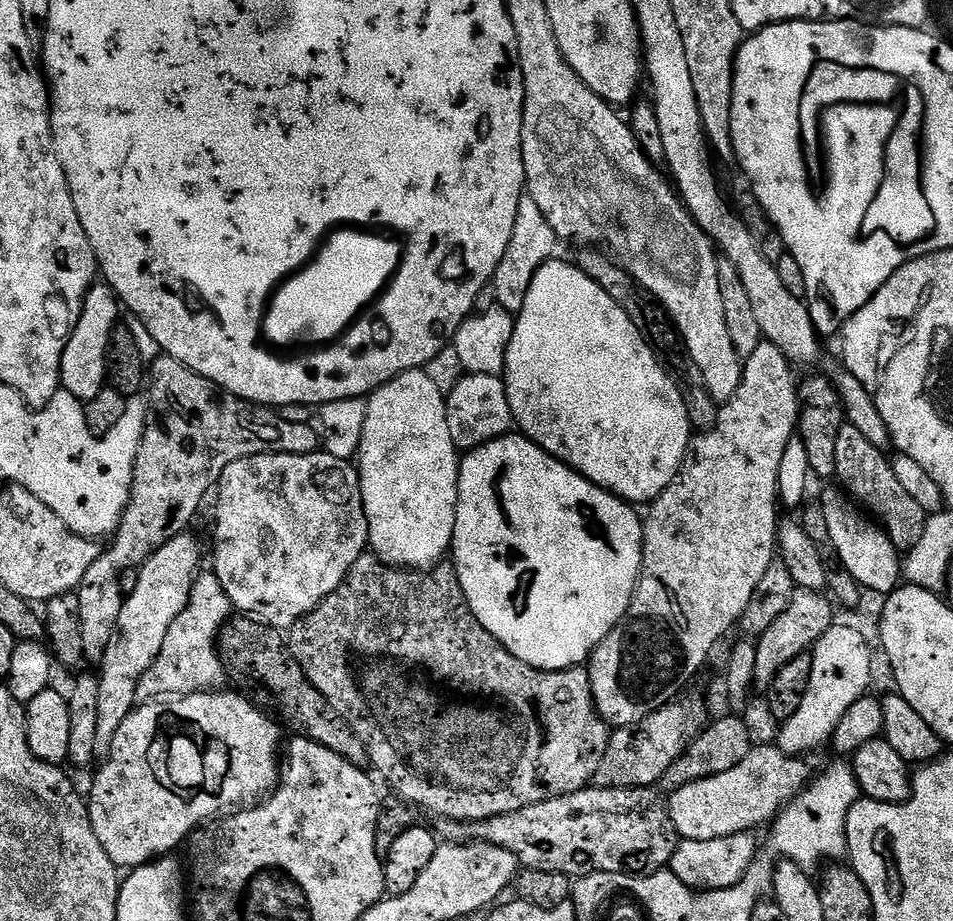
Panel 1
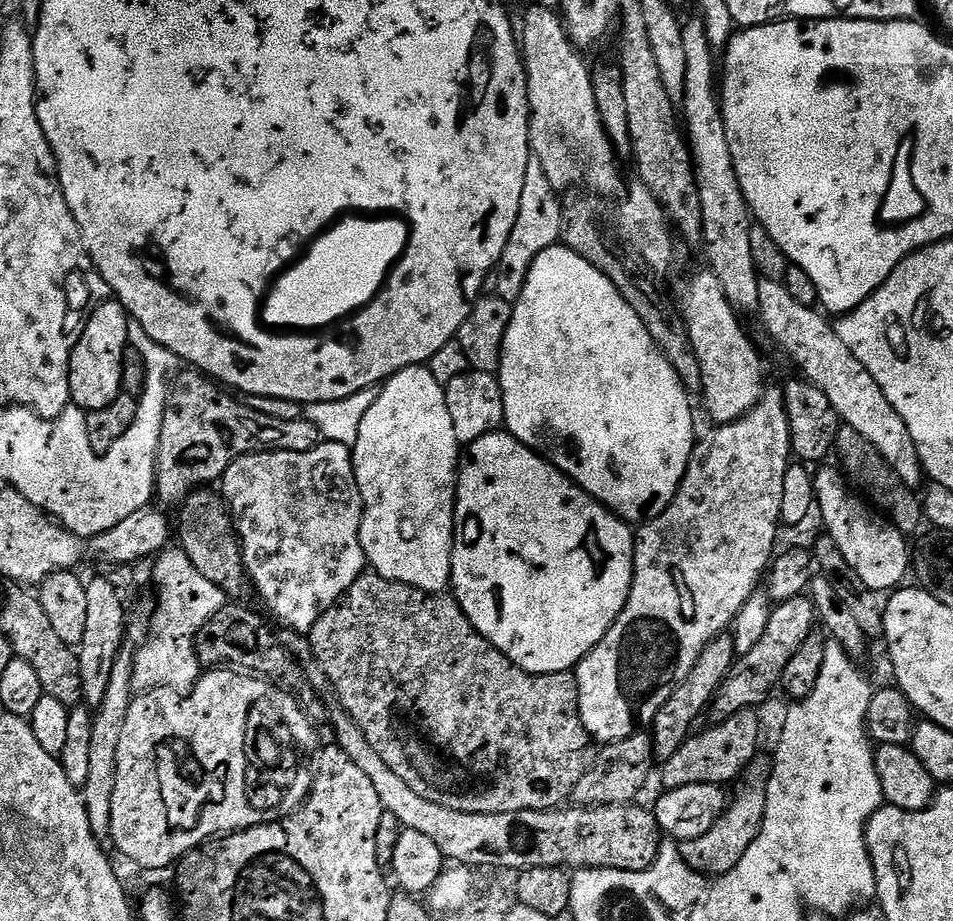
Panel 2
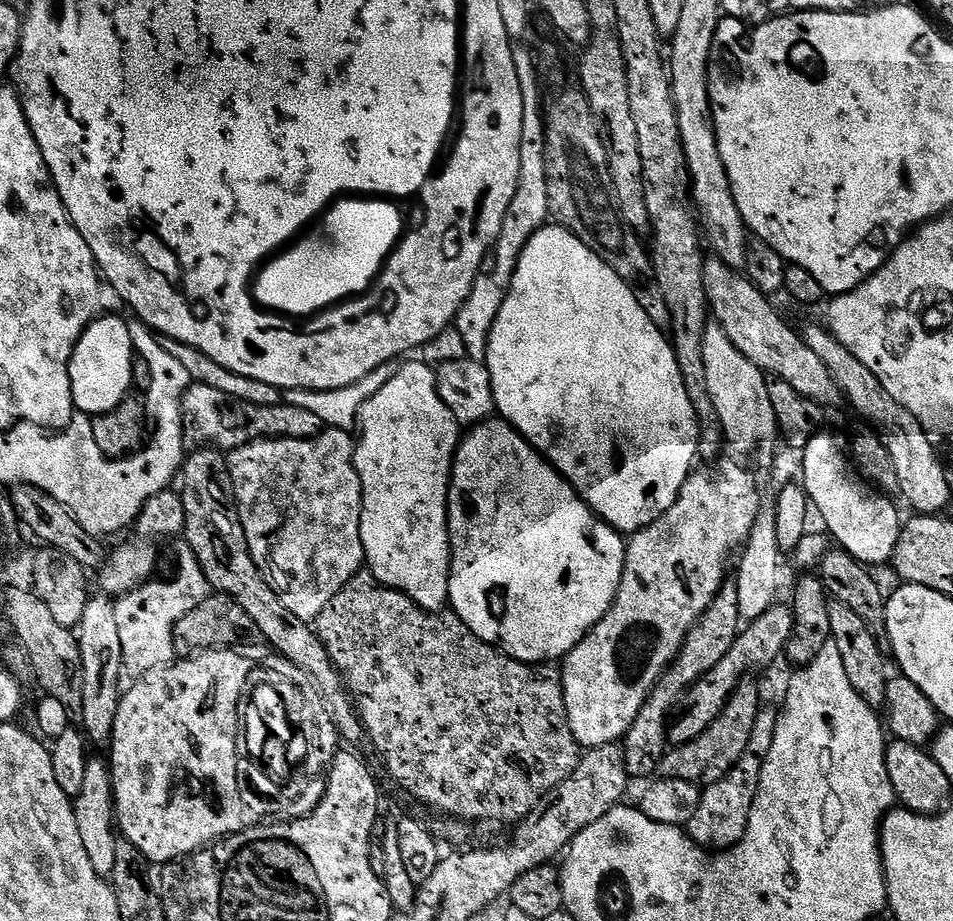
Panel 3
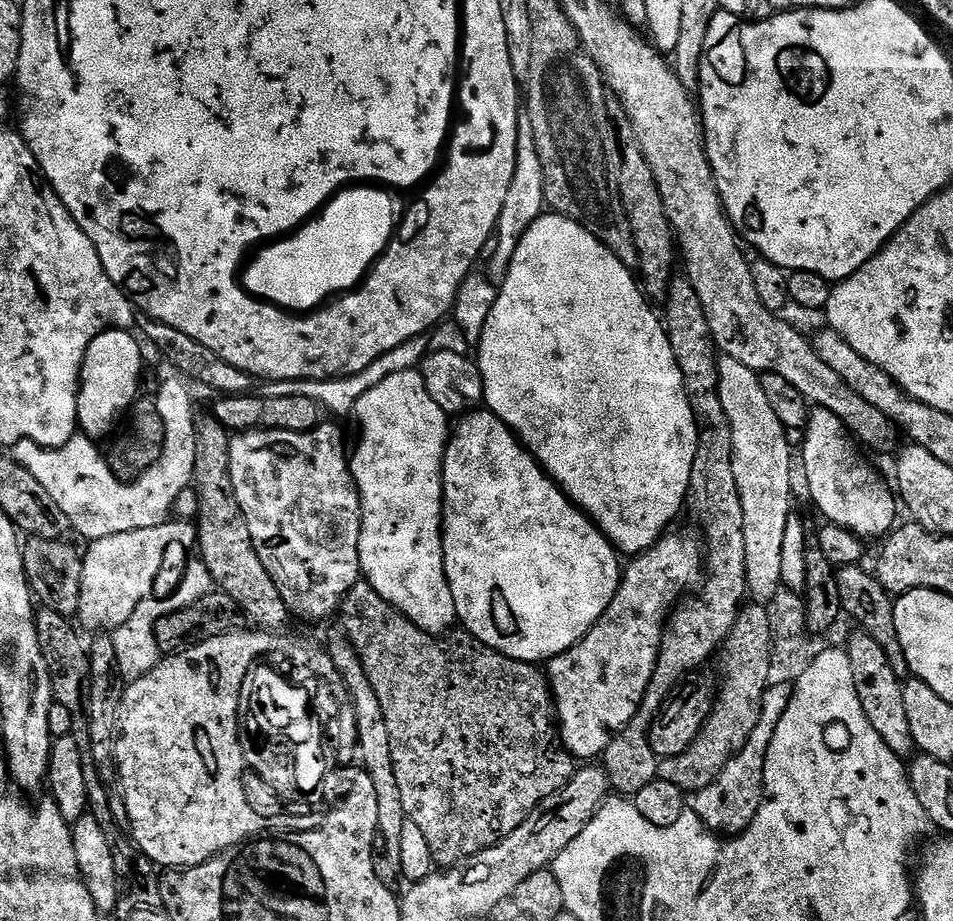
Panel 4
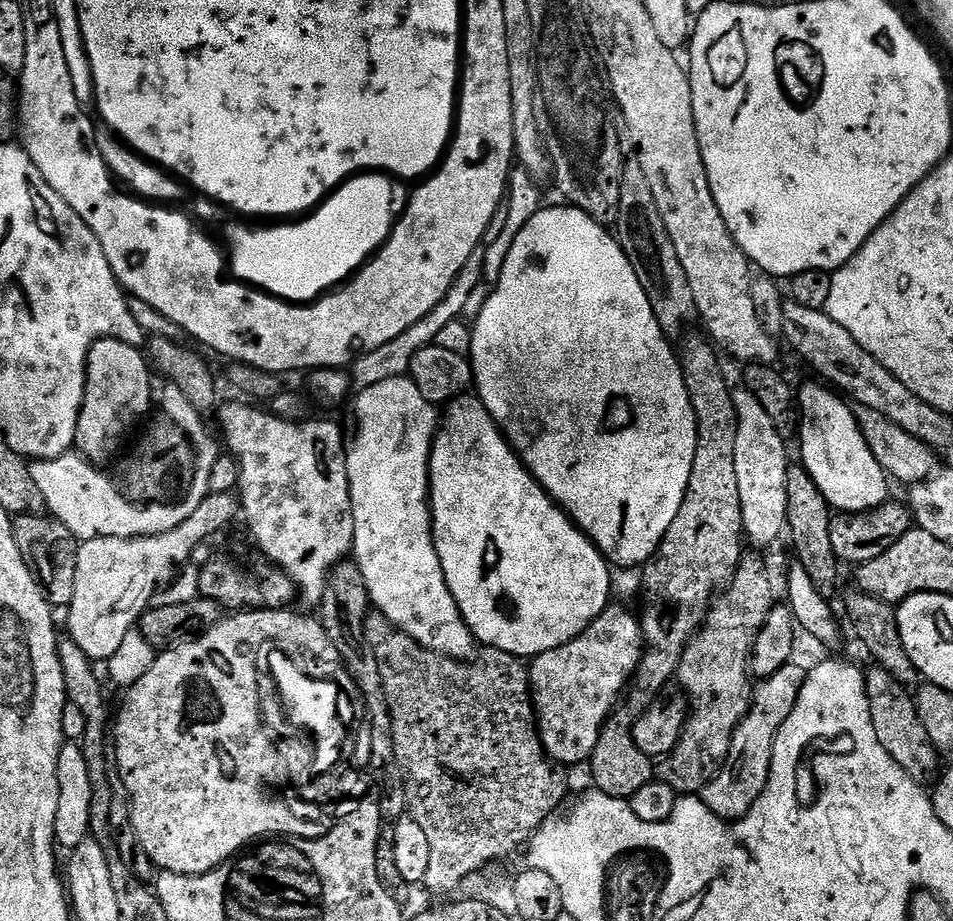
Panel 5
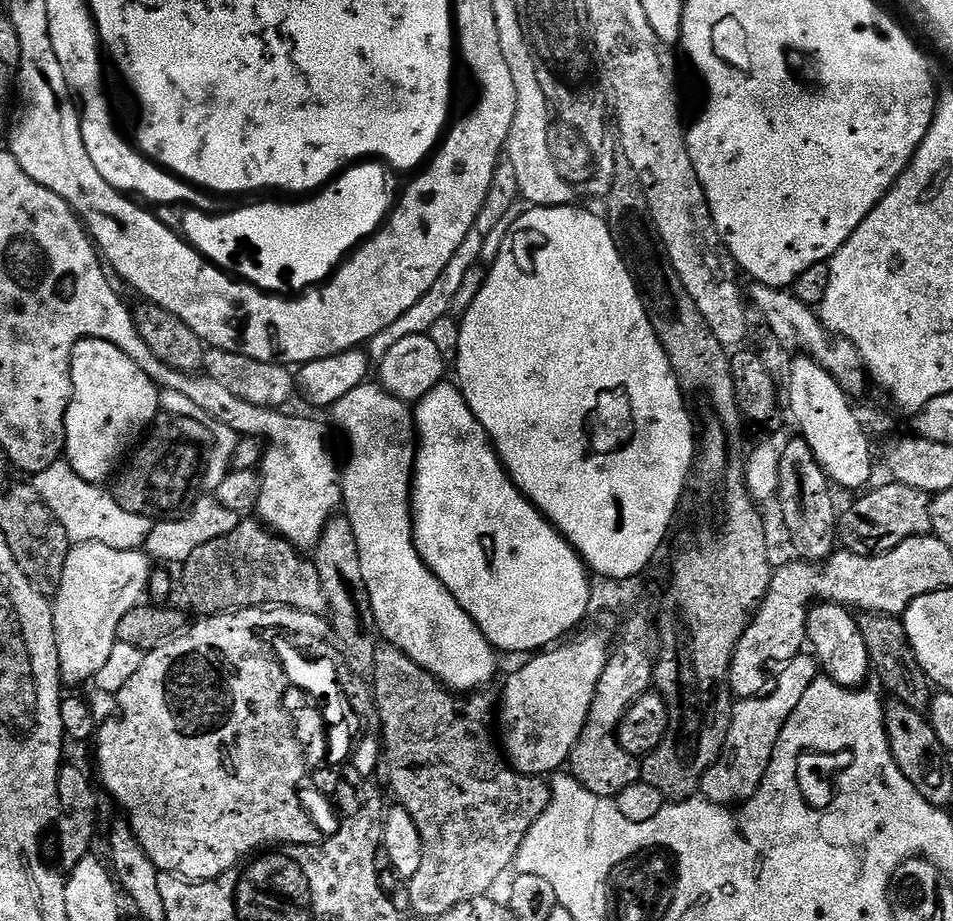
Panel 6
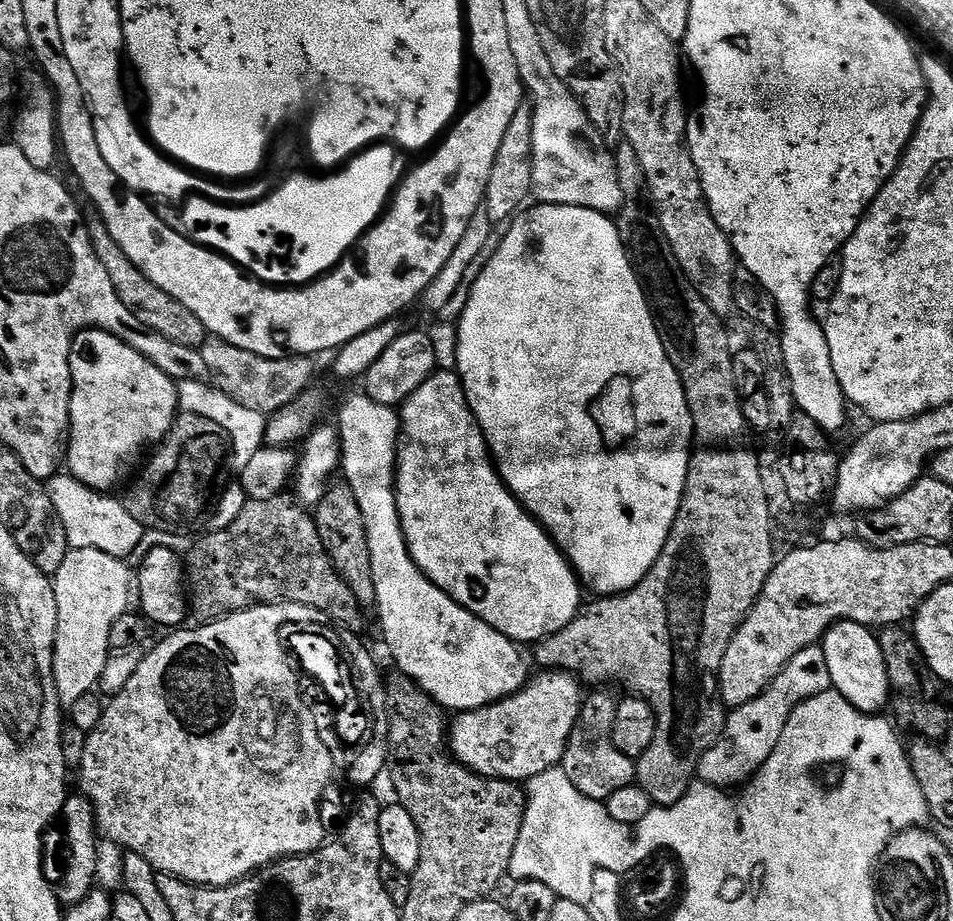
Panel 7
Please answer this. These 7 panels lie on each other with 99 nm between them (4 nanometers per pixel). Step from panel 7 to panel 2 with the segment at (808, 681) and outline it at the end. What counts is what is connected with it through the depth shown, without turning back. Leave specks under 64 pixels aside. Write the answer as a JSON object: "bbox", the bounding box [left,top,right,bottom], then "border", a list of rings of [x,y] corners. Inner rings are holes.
{"bbox":[680,754,773,878],"border":[[[757,754],[742,773],[739,781],[740,789],[729,799],[727,808],[714,822],[714,826],[702,838],[687,841],[686,846],[680,848],[682,858],[692,867],[709,878],[723,876],[725,872],[734,870],[738,862],[742,862],[742,854],[750,850],[750,842],[758,838],[762,830],[762,818],[766,814],[766,790],[768,779],[772,776],[773,757],[768,754]]]}

